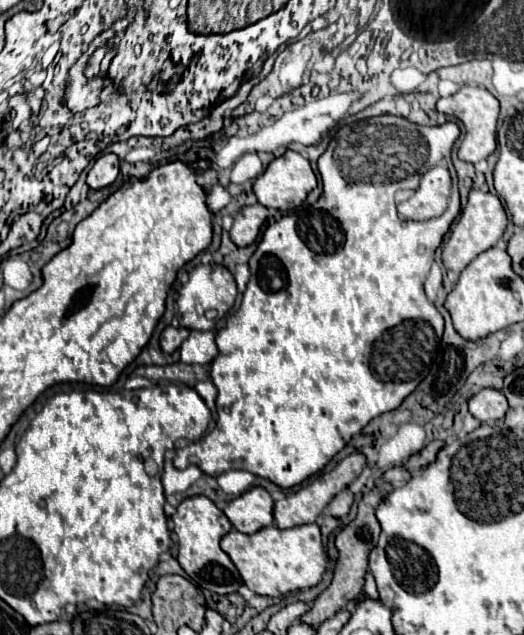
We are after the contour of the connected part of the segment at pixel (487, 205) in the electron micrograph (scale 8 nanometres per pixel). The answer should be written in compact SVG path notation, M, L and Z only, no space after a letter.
M473 189L469 193L469 201L467 207L461 211L459 219L455 221L455 225L451 227L451 235L449 241L443 245L443 261L473 261L479 253L495 247L497 239L503 237L503 231L507 227L507 215L505 209L499 201L497 195L491 193L483 193L479 189Z

